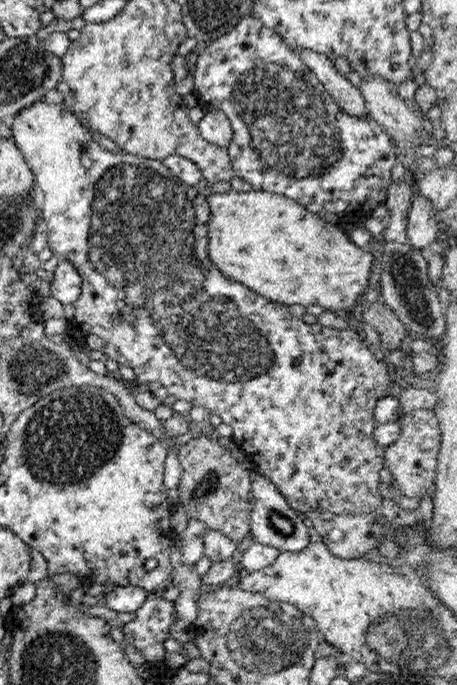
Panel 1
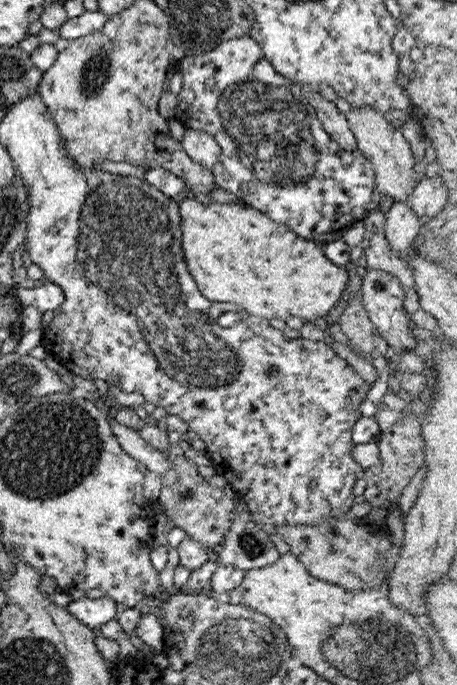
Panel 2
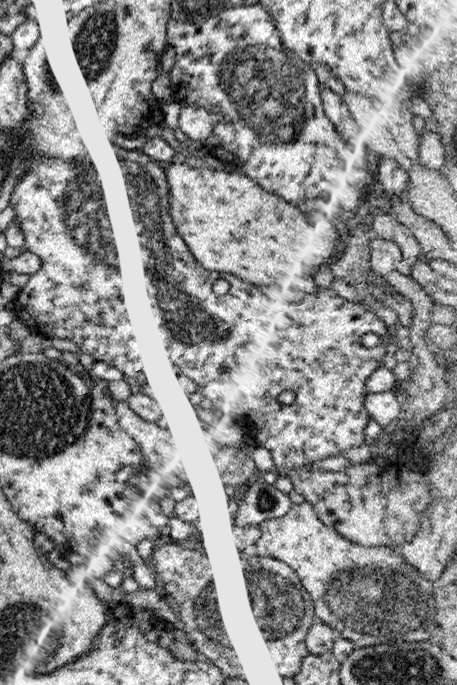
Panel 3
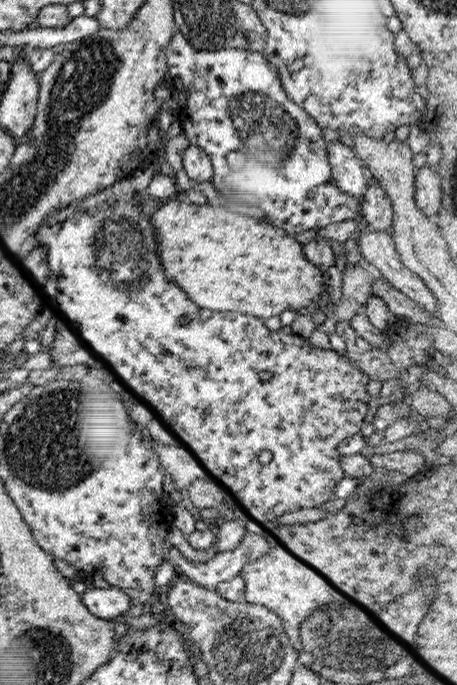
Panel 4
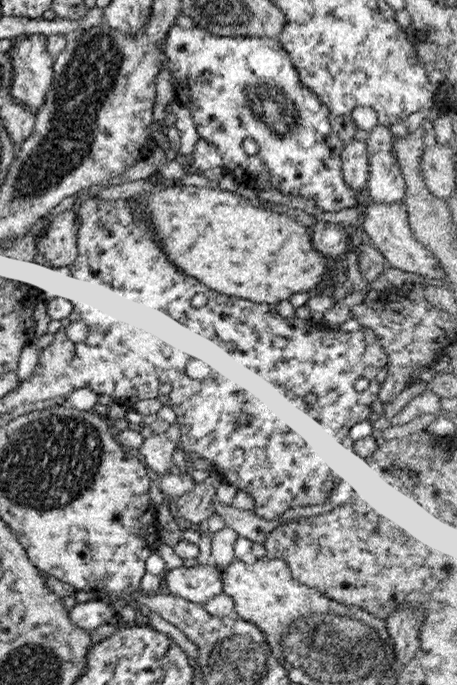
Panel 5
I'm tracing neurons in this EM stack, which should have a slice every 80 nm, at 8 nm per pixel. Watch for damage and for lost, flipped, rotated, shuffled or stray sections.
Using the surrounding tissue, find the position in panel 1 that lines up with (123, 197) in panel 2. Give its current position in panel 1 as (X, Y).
(141, 185)

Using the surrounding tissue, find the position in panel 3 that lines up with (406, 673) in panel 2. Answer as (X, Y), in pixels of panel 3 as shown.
(422, 630)

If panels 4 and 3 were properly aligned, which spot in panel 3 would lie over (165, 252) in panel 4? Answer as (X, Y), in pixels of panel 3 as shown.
(166, 208)

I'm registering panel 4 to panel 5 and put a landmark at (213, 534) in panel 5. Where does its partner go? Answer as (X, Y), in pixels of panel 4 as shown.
(225, 519)

